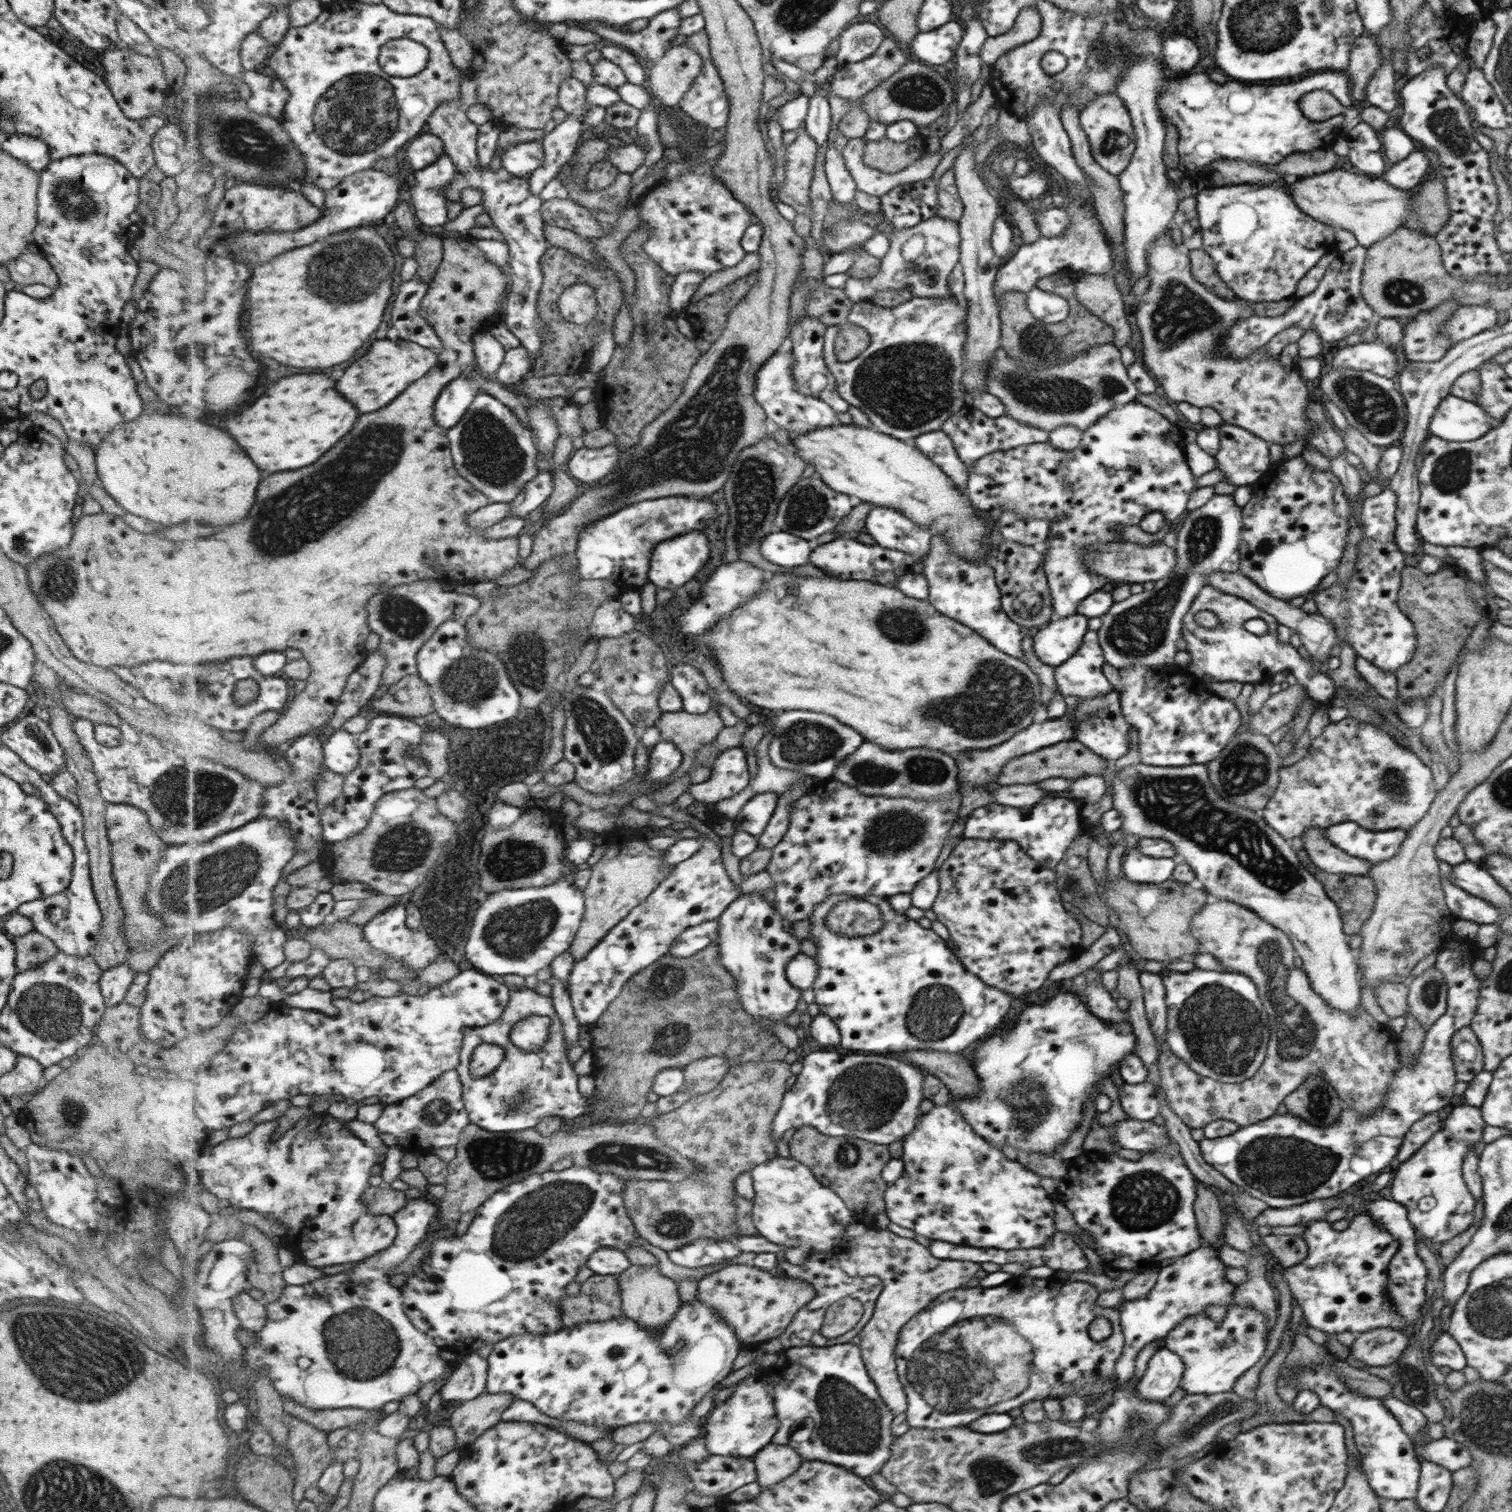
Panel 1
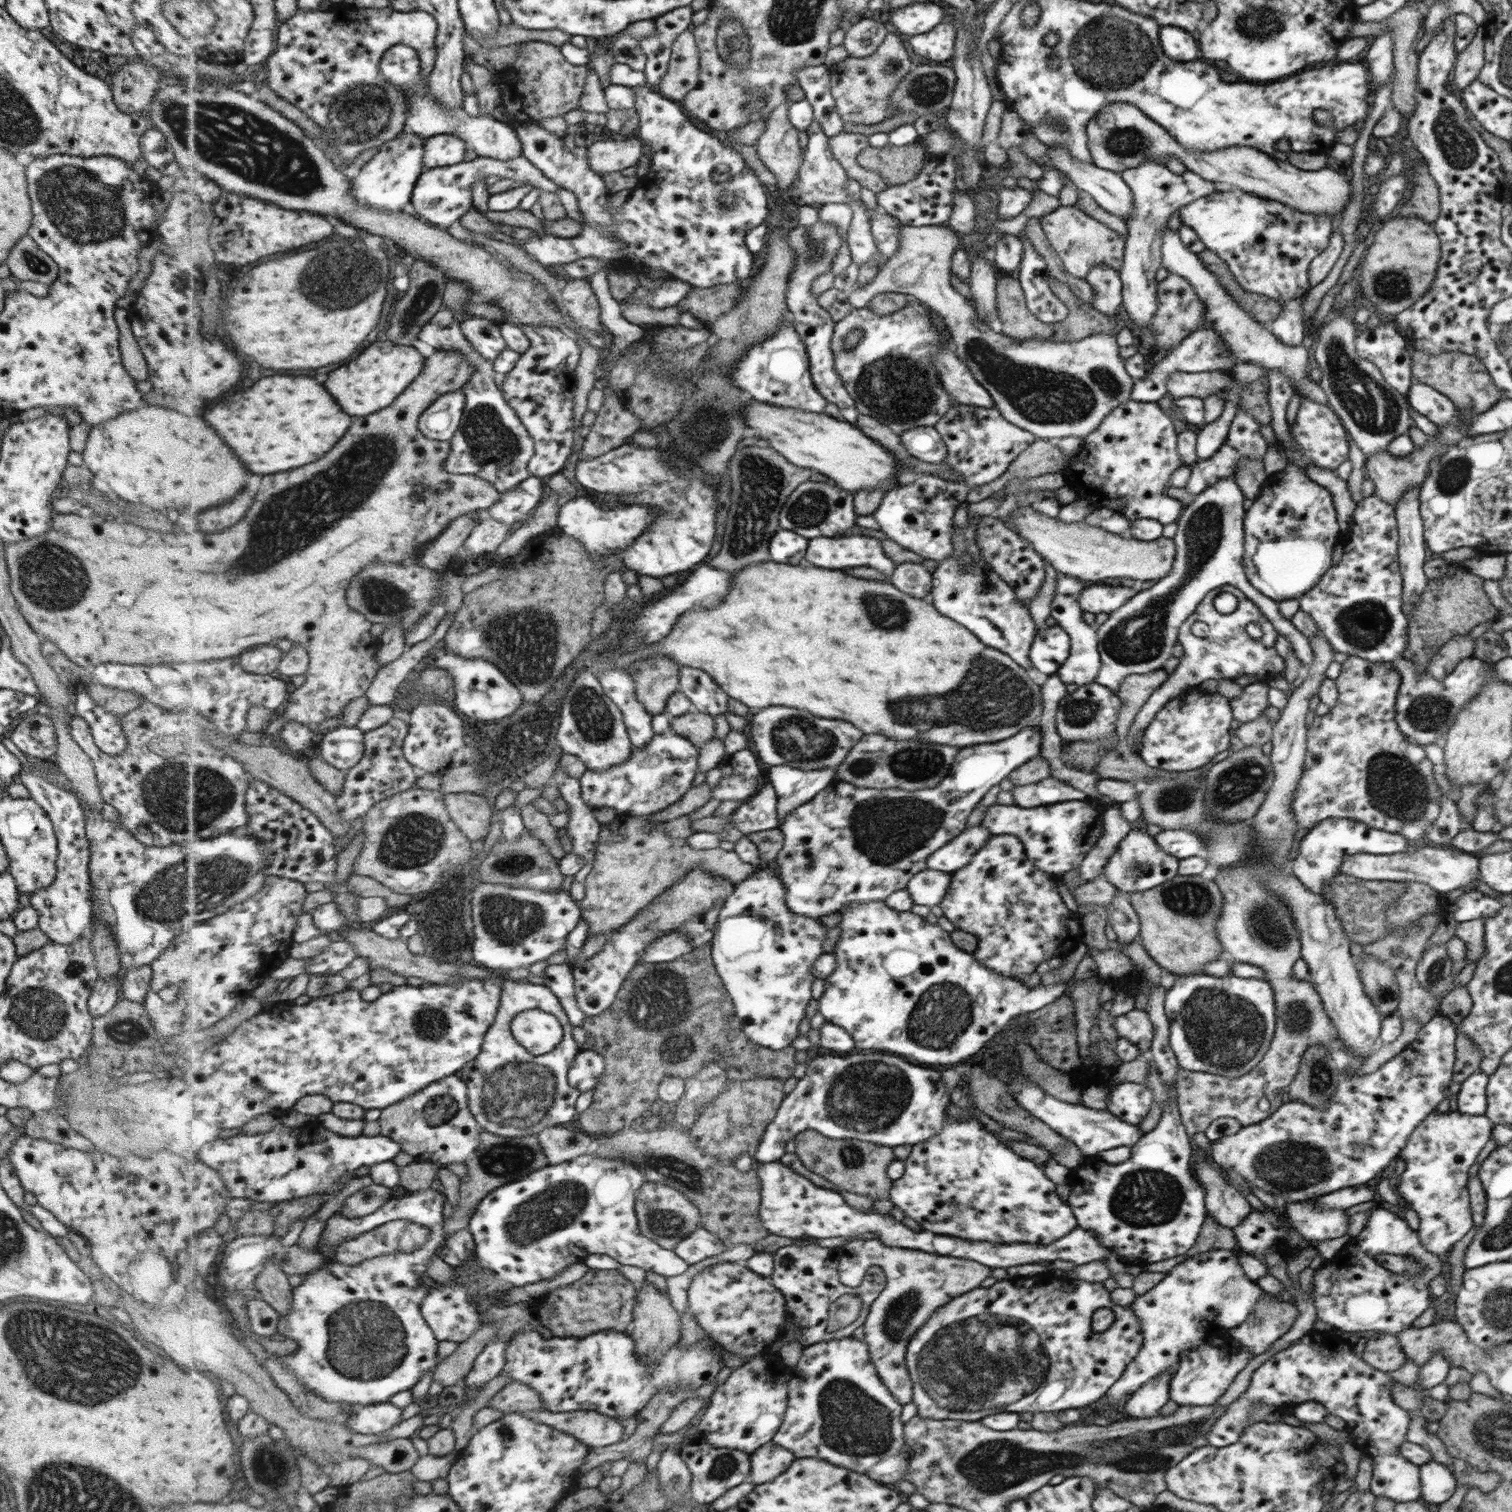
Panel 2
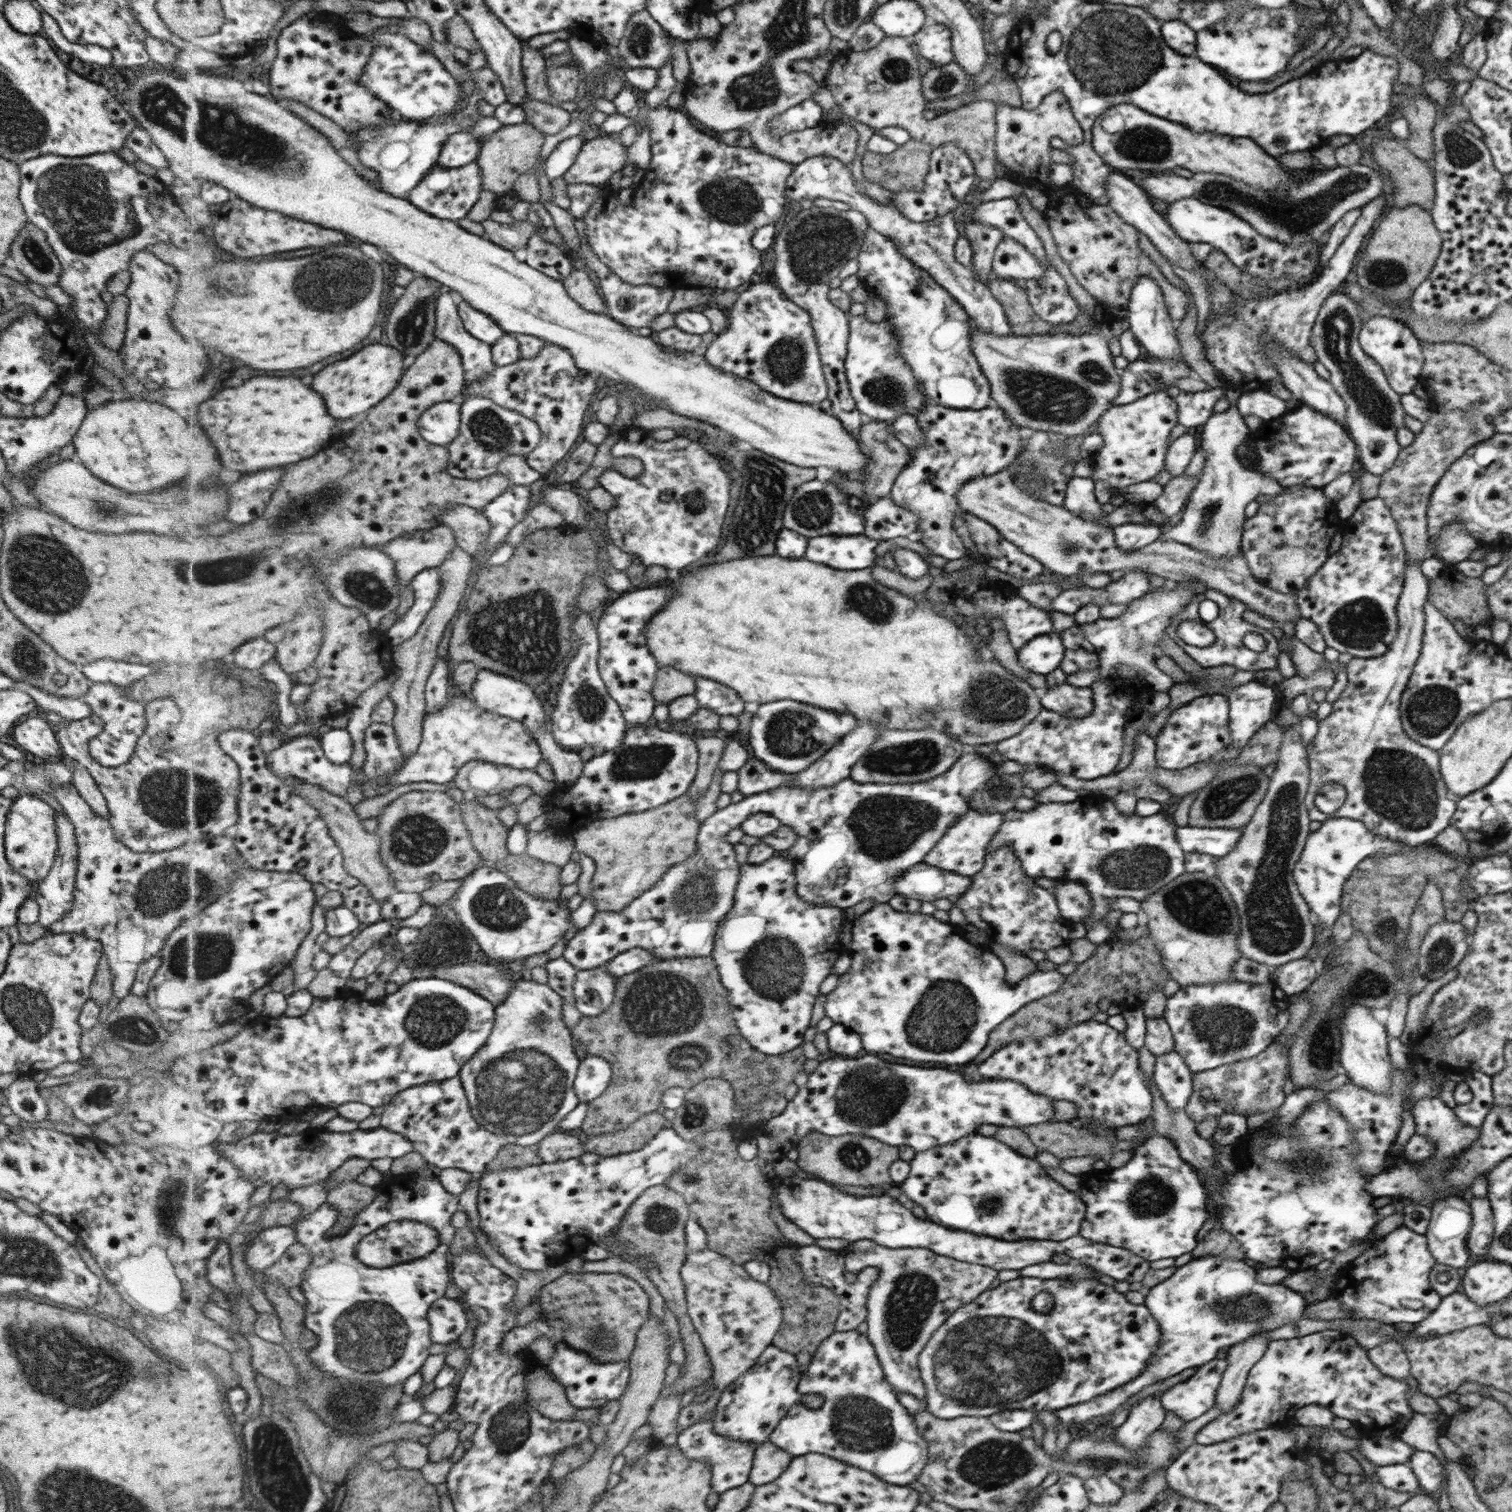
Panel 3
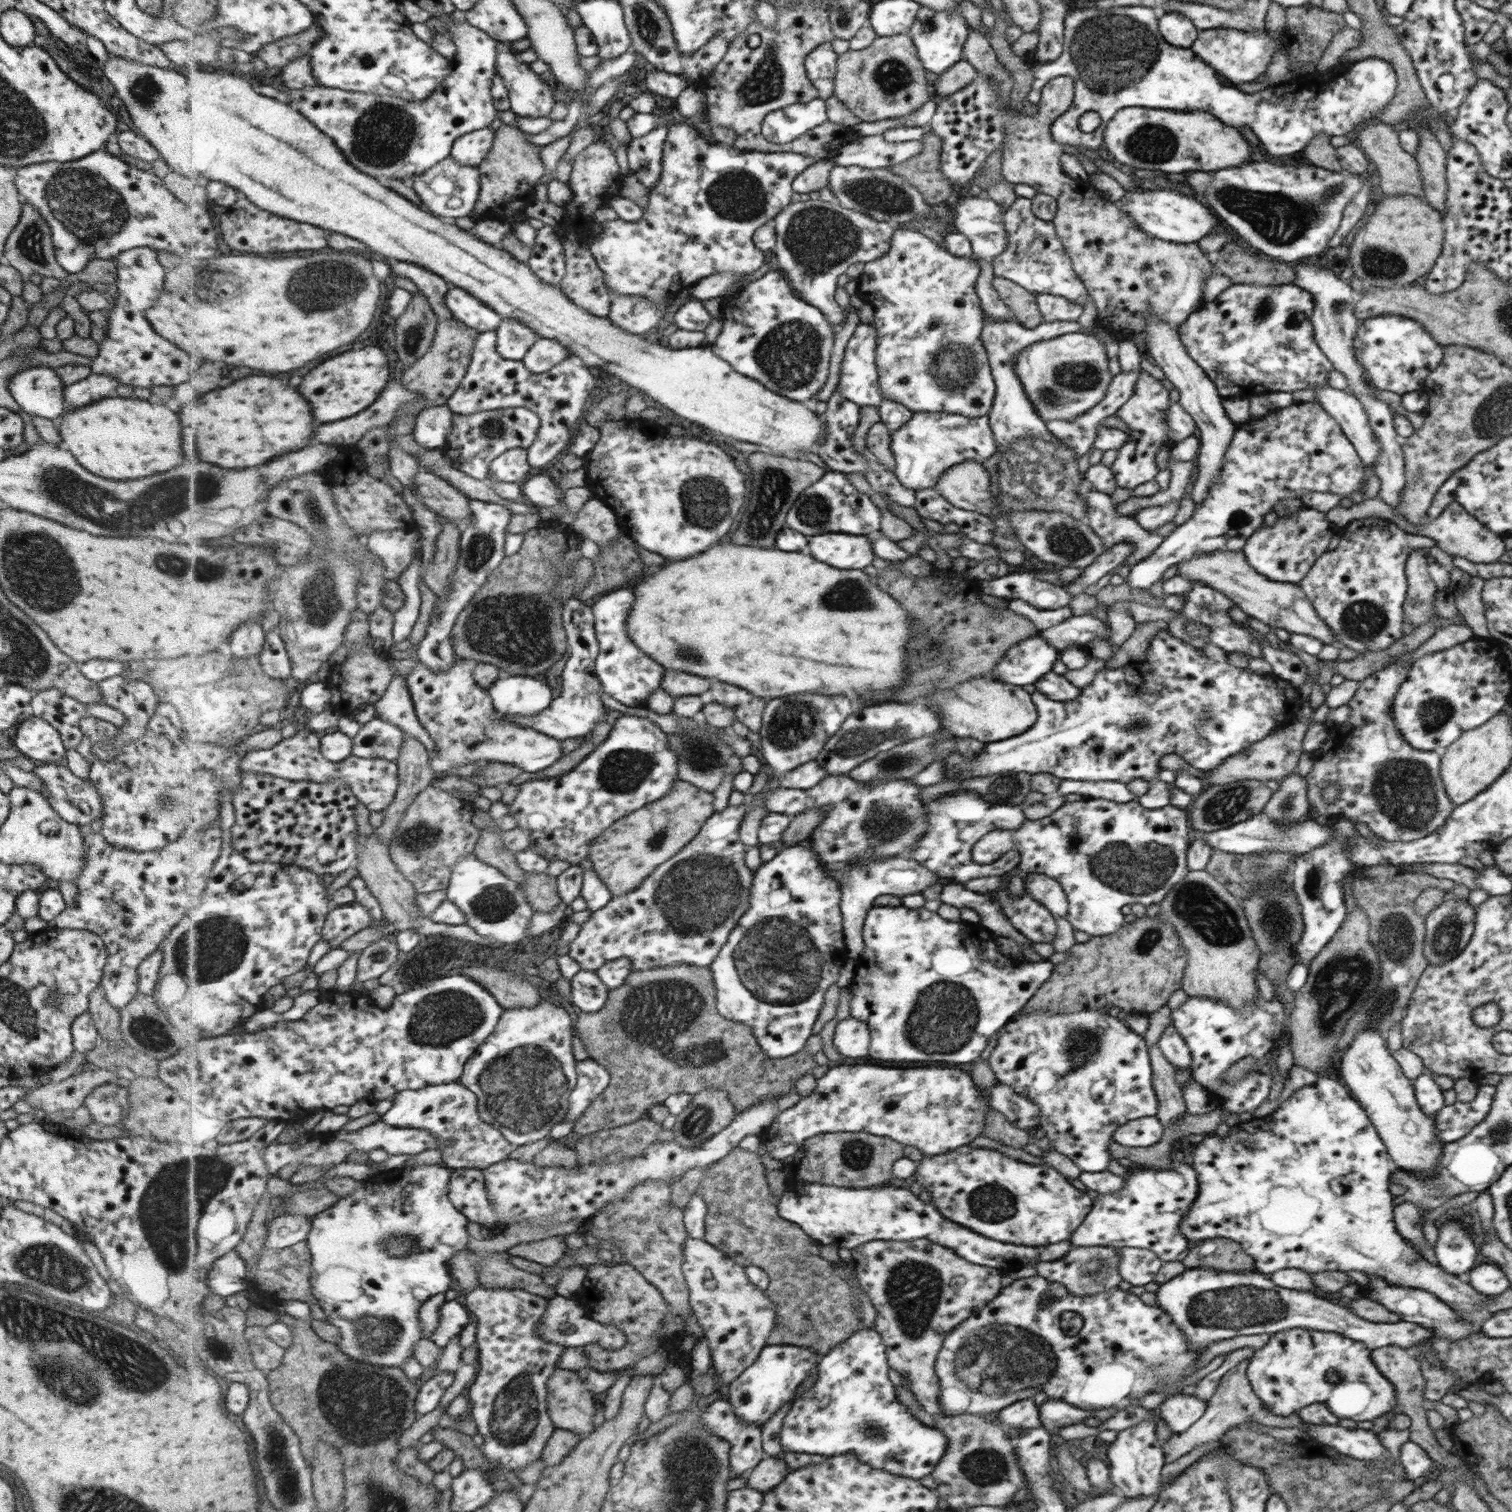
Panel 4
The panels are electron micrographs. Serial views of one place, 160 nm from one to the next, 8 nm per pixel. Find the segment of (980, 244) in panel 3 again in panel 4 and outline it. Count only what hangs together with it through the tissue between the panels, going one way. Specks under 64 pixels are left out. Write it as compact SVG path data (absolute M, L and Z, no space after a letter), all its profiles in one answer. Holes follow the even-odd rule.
M975 258L981 266L982 273L979 274L976 284L976 294L981 300L981 307L985 314L994 321L1013 321L1014 316L1010 308L999 298L999 295L991 288L992 266L991 260Z

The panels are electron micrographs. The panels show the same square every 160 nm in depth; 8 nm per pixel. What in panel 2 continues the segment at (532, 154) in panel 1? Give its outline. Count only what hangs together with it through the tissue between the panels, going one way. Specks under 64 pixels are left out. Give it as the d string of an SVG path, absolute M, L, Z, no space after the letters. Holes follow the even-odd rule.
M396 44L382 56L380 69L387 81L395 86L401 87L410 98L410 112L407 117L406 131L414 131L415 134L423 136L425 140L428 137L435 137L441 134L453 135L465 141L469 148L476 152L477 156L489 157L499 161L511 161L523 155L523 142L519 139L515 128L511 129L511 127L509 127L509 123L500 121L497 118L492 118L491 116L487 118L471 116L463 104L460 108L446 108L446 106L442 106L442 104L434 98L433 90L430 90L429 76L424 76L421 54L419 54L418 50L415 50L415 47Z

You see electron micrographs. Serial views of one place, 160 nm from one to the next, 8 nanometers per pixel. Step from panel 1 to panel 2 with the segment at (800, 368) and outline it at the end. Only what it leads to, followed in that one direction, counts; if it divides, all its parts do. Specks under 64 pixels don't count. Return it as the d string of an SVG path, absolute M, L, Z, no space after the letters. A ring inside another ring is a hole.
M817 220L811 227L798 225L793 227L788 233L788 239L795 249L797 260L793 273L791 273L787 302L790 306L790 312L793 314L794 325L797 326L798 333L801 334L802 341L806 343L810 353L810 371L813 374L815 386L828 402L832 402L839 408L842 420L853 424L858 420L859 412L854 405L850 391L846 389L845 382L835 366L837 358L835 358L832 347L834 334L837 332L837 322L832 318L830 311L822 307L818 297L811 291L813 280L832 270L832 262L847 239L839 234L838 226L833 225L833 223L823 223L821 220Z

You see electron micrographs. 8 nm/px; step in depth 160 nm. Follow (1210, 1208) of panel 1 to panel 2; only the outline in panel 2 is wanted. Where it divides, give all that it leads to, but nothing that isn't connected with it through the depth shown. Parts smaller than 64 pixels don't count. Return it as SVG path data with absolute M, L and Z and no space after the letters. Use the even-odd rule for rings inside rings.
M1208 1214L1202 1227L1198 1240L1191 1250L1191 1255L1198 1255L1208 1250L1217 1249L1226 1249L1231 1252L1237 1243L1234 1238L1234 1232L1220 1223L1216 1223L1214 1218Z

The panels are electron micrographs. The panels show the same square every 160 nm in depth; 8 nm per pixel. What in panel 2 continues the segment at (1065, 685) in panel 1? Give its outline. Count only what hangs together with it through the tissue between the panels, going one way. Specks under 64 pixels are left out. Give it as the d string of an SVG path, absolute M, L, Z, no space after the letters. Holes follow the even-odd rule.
M1056 572L1055 586L1049 609L1049 617L1055 619L1055 625L1061 627L1070 637L1069 657L1062 663L1061 668L1057 670L1056 676L1063 682L1063 685L1074 684L1077 687L1093 683L1100 668L1096 627L1085 624L1081 618L1083 610L1078 605L1079 593L1083 590L1082 580Z

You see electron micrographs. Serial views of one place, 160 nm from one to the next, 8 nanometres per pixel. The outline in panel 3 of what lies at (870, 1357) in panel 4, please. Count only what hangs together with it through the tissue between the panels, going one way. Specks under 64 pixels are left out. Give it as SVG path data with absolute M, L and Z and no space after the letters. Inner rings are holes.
M853 1329L849 1332L835 1332L823 1341L818 1352L812 1355L798 1391L801 1394L820 1394L824 1398L824 1403L816 1410L808 1408L801 1402L791 1407L790 1412L771 1435L770 1441L773 1444L792 1453L794 1457L809 1453L826 1454L848 1465L870 1471L871 1474L897 1486L908 1485L917 1480L929 1458L926 1439L918 1431L914 1418L903 1406L897 1404L893 1387L887 1383L874 1348L866 1335L861 1335Z

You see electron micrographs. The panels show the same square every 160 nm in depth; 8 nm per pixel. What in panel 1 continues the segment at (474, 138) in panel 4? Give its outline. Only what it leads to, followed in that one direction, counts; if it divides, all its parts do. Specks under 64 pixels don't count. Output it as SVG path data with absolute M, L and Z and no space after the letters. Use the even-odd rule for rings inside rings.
M428 130L411 140L405 147L405 151L406 159L411 164L413 172L433 165L443 154L447 154L443 140Z

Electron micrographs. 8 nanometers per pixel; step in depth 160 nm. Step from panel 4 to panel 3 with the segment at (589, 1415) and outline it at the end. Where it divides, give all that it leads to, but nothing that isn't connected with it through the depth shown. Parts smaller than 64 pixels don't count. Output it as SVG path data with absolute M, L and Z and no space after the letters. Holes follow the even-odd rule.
M543 1366L526 1376L528 1400L533 1408L555 1421L573 1420L579 1408L567 1396L567 1387Z

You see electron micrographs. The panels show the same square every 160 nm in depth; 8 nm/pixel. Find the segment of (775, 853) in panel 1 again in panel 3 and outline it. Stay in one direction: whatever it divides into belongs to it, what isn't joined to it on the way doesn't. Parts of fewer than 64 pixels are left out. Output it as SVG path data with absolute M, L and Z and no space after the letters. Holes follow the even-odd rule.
M967 748L943 774L923 782L891 785L858 783L849 777L838 785L825 788L785 785L744 797L706 818L698 834L698 851L689 860L672 866L653 888L635 899L625 910L599 911L587 928L577 931L567 942L563 956L578 971L607 965L619 954L631 949L650 950L663 961L677 957L711 957L721 922L738 902L737 888L742 865L737 862L734 843L727 836L755 813L771 813L798 835L797 842L784 854L797 866L798 892L805 903L843 909L851 908L863 900L873 901L874 904L888 903L894 894L894 882L911 866L923 862L943 833L968 811L970 794L985 786L986 780L995 774L995 766L985 756Z

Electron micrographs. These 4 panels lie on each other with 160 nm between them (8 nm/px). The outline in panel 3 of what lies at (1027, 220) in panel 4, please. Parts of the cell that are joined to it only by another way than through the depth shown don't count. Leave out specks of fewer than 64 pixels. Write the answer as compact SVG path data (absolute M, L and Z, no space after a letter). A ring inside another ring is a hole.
M1002 238L995 247L991 270L997 279L1025 284L1027 281L1043 278L1047 265L1047 260L1039 262L1016 240Z

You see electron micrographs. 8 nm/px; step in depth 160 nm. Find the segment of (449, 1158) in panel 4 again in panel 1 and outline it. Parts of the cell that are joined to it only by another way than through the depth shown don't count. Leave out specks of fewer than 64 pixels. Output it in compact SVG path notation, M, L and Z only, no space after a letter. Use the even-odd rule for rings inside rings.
M453 1069L438 1076L425 1090L421 1090L415 1096L411 1096L411 1098L397 1104L386 1105L381 1118L374 1123L374 1126L379 1130L379 1133L395 1136L397 1145L401 1146L403 1150L417 1154L417 1152L435 1153L434 1150L437 1147L457 1146L463 1132L465 1132L465 1128L471 1124L469 1113L467 1113L463 1101L463 1083L458 1070Z

